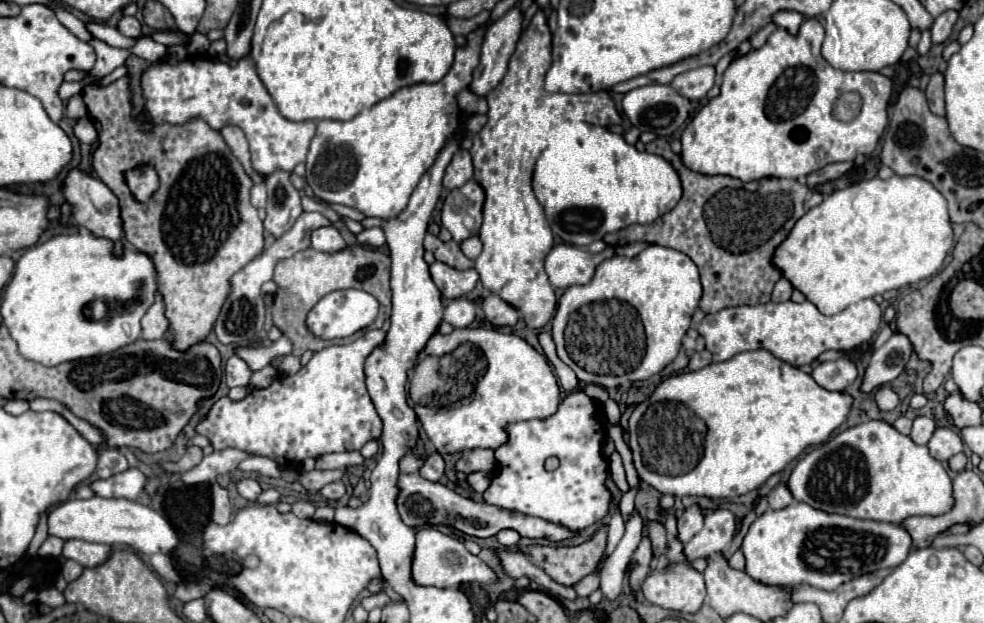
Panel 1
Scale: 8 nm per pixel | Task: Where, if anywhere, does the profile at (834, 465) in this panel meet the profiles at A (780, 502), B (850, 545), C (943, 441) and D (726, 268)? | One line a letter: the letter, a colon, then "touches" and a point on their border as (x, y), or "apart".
A: touches (790, 491)
B: touches (844, 514)
C: touches (934, 457)
D: apart

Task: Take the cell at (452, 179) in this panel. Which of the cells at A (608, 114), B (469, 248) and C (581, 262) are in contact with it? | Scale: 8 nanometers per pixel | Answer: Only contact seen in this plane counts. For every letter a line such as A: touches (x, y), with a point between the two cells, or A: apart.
A: touches (471, 162)
B: apart
C: apart

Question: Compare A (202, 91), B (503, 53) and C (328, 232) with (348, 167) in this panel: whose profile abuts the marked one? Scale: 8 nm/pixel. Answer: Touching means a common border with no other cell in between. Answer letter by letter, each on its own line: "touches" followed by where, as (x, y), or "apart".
A: touches (311, 141)
B: touches (479, 57)
C: apart

